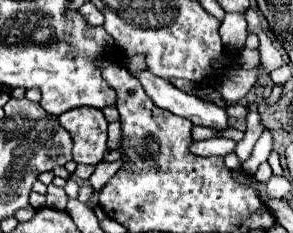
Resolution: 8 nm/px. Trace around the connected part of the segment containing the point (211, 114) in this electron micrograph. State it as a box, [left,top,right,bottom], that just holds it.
[133,70,229,130]

